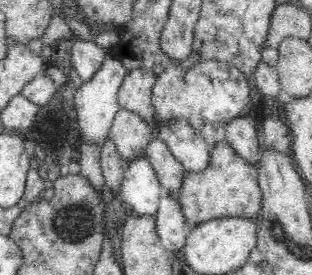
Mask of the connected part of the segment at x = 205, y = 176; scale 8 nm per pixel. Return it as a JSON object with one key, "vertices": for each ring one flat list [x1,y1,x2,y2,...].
{"vertices":[[226,140,210,147,210,159,200,171,187,169,182,176,177,199,187,221,193,226,213,217,258,217,262,194,258,185,258,166,246,161]]}

